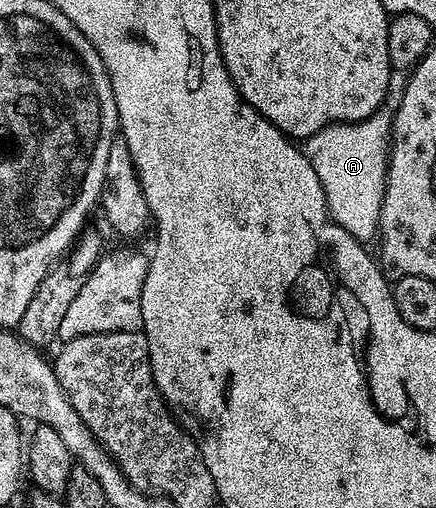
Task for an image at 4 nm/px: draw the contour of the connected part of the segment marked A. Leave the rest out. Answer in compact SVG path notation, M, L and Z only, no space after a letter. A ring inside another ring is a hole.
M382 110L356 124L329 124L304 141L305 157L315 166L333 220L356 240L369 242L381 227L381 203L389 163L393 112Z

